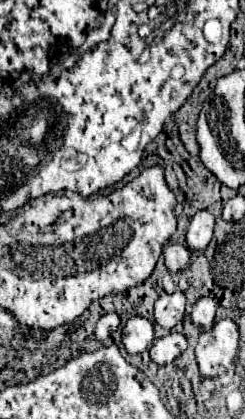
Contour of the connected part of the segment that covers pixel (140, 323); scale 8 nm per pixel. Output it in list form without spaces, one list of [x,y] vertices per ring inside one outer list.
[[[135,315],[127,321],[123,331],[123,345],[129,355],[143,353],[147,347],[151,347],[153,339],[155,339],[155,333],[153,333],[153,323],[149,319]]]

